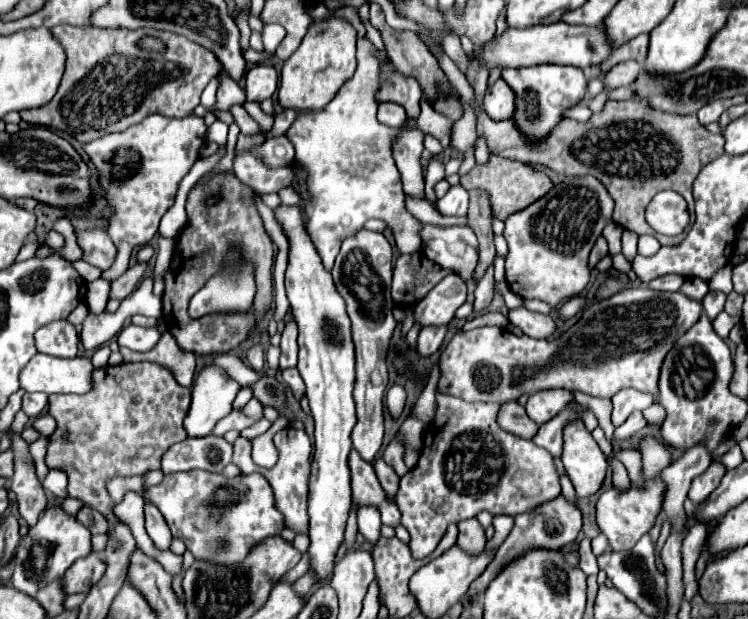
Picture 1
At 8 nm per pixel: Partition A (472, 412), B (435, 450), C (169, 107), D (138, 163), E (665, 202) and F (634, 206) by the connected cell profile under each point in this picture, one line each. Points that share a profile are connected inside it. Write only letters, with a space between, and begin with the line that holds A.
A B
C
D
E
F

